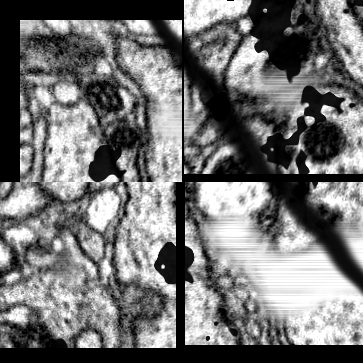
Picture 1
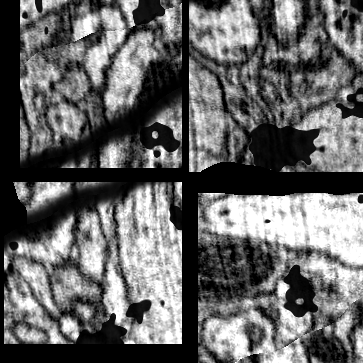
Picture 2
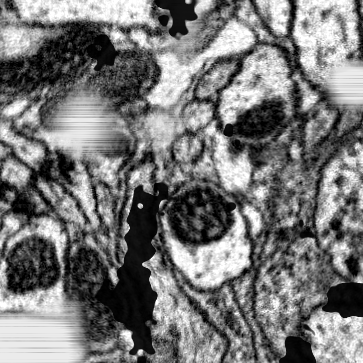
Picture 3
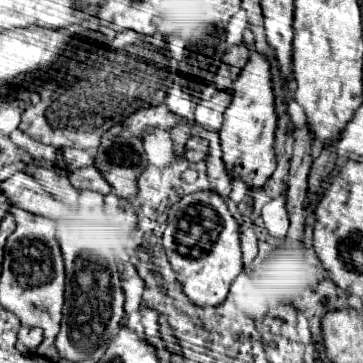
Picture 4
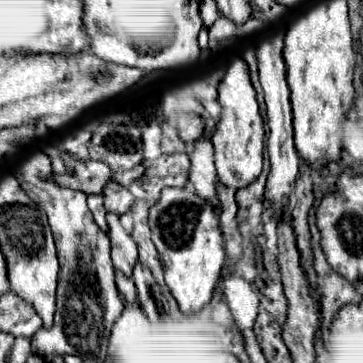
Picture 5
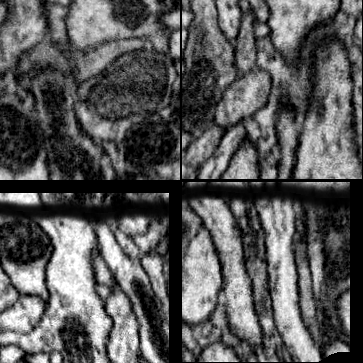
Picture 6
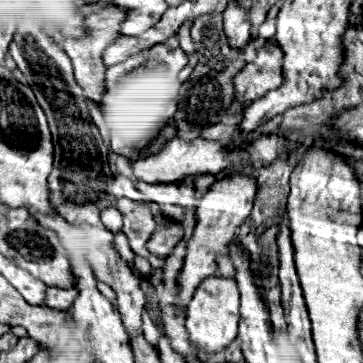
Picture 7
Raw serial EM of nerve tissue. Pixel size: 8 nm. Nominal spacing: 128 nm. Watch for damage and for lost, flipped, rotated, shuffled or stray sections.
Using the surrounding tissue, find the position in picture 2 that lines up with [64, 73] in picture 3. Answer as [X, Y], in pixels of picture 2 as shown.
[253, 296]

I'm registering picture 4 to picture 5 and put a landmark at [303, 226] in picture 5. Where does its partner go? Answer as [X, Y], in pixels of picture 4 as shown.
[313, 244]

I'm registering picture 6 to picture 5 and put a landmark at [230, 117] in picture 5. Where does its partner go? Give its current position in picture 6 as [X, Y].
[233, 151]

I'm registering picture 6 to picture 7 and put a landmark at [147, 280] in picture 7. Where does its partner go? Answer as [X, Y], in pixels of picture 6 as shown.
[133, 271]

